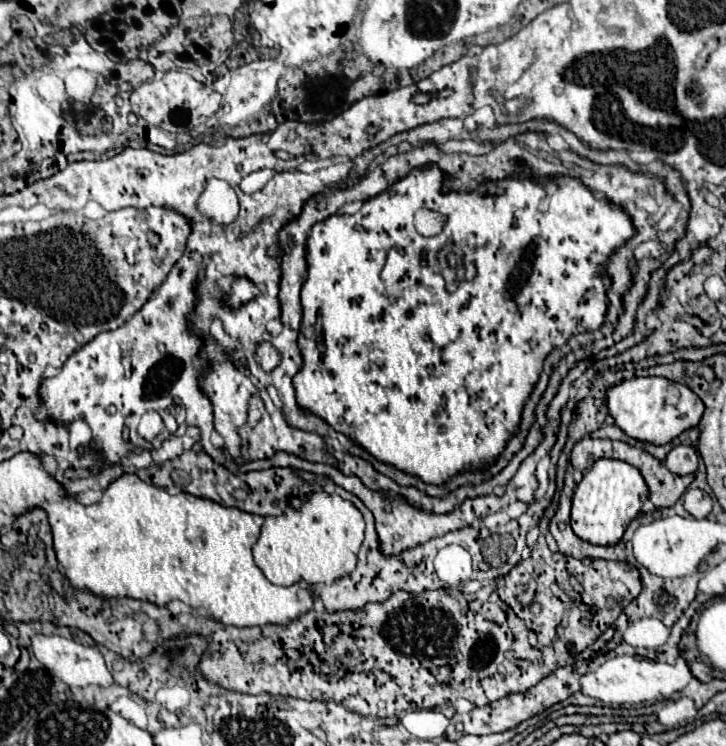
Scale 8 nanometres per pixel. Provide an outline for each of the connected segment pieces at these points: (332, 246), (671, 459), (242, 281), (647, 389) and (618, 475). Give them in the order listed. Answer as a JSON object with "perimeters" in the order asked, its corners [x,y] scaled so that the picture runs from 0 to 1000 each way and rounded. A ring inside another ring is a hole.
{"perimeters":[[[[587,220],[581,225],[565,228],[556,239],[545,241],[537,247],[529,257],[523,257],[515,265],[501,268],[499,279],[490,287],[457,287],[444,298],[435,298],[421,319],[421,357],[424,367],[413,389],[413,405],[416,405],[416,432],[413,432],[413,450],[410,450],[410,464],[416,475],[416,493],[408,499],[402,507],[402,517],[408,525],[408,542],[410,547],[430,552],[433,558],[444,560],[452,566],[463,579],[471,579],[479,584],[488,595],[499,598],[507,609],[512,609],[518,617],[537,622],[548,627],[551,633],[570,635],[581,641],[584,649],[598,649],[609,651],[617,646],[617,641],[642,633],[642,630],[669,630],[697,601],[700,590],[716,576],[716,563],[719,563],[719,547],[733,528],[752,477],[780,461],[780,456],[791,448],[802,448],[810,444],[828,441],[833,432],[836,417],[835,391],[840,389],[840,370],[835,367],[835,351],[837,346],[860,330],[868,319],[876,316],[876,303],[871,300],[871,292],[860,279],[851,273],[843,273],[832,263],[818,263],[818,257],[802,247],[799,239],[788,236],[755,236],[755,239],[741,239],[741,236],[697,236],[691,241],[667,241],[653,252],[650,257],[612,257],[609,244],[612,244],[612,231],[601,220]],[[579,279],[595,279],[617,290],[617,300],[609,314],[598,319],[584,319],[573,311],[567,300],[570,284]],[[545,332],[548,338],[556,338],[565,346],[562,365],[540,381],[523,375],[523,365],[532,354],[534,335]],[[579,335],[590,335],[590,357],[579,357]],[[625,346],[625,362],[628,362],[628,375],[631,386],[625,391],[617,391],[612,386],[612,373],[609,373],[609,354],[620,351]],[[639,354],[653,354],[656,357],[656,370],[653,375],[639,375]],[[810,394],[825,394],[828,409],[821,403],[811,403]]],[[[937,595],[923,603],[923,609],[917,614],[917,625],[926,635],[934,635],[934,638],[956,635],[961,630],[961,609],[953,598]]],[[[325,370],[325,373],[320,375],[317,391],[309,394],[306,408],[325,416],[325,413],[331,413],[333,408],[344,405],[353,394],[355,394],[355,386],[353,386],[353,381],[350,381],[347,375],[342,375],[342,373],[336,373],[336,370]]],[[[890,504],[890,507],[871,507],[865,512],[840,520],[837,550],[848,563],[848,568],[868,587],[912,598],[934,587],[939,579],[961,571],[970,555],[970,539],[942,515],[931,515],[926,509],[906,504]]],[[[821,617],[818,627],[813,627],[813,633],[804,633],[804,643],[793,651],[785,705],[796,721],[813,729],[851,729],[865,702],[882,689],[884,673],[890,668],[893,654],[876,627],[868,627],[868,622],[857,622],[857,617]]]]}

